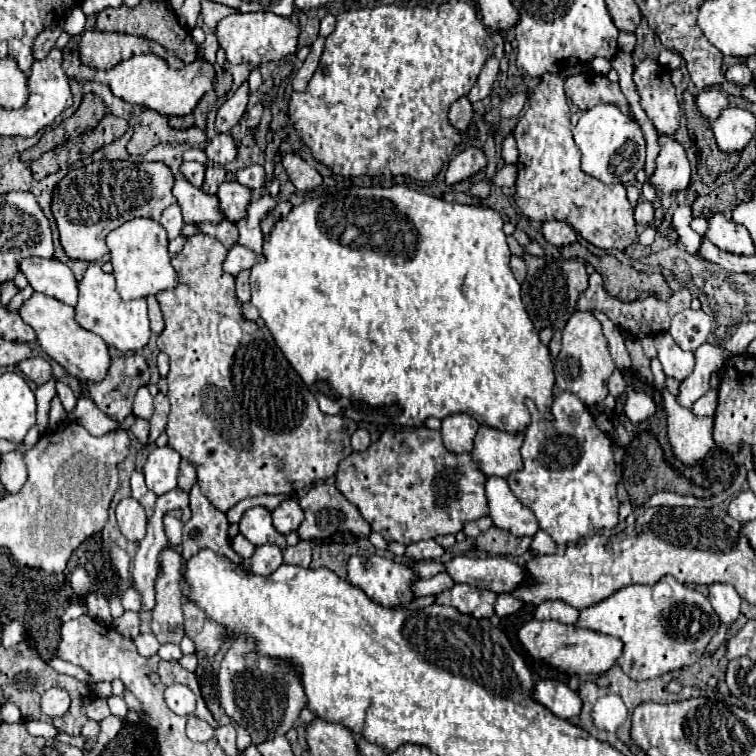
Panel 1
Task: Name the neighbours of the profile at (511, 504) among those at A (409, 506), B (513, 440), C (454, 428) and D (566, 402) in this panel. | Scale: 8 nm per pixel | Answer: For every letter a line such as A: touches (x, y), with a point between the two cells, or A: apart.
A: touches (486, 496)
B: touches (497, 476)
C: apart
D: touches (522, 503)

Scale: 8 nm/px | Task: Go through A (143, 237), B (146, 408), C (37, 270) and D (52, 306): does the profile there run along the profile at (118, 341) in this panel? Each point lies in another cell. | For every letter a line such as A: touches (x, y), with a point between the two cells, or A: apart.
A: touches (118, 292)
B: apart
C: touches (78, 293)
D: touches (88, 329)

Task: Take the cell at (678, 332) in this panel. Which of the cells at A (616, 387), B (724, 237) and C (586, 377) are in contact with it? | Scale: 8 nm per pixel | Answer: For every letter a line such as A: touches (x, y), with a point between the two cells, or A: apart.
A: apart
B: apart
C: apart

